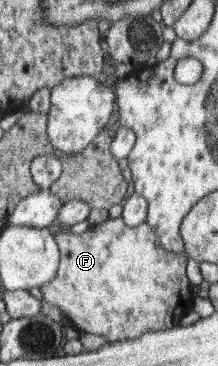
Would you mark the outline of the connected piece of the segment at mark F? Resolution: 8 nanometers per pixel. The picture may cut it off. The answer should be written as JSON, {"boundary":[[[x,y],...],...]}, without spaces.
{"boundary":[[[109,218],[106,221],[96,224],[95,226],[91,225],[88,229],[81,234],[71,233],[69,228],[59,228],[55,231],[55,236],[59,243],[59,248],[61,249],[61,254],[63,255],[63,262],[61,267],[59,267],[58,276],[55,276],[55,279],[51,280],[50,283],[47,283],[40,288],[44,300],[54,304],[58,309],[61,309],[64,317],[69,321],[69,324],[77,329],[79,332],[83,333],[92,333],[95,335],[103,336],[107,339],[107,343],[115,343],[118,341],[125,340],[135,340],[142,336],[145,332],[151,330],[163,330],[167,331],[173,326],[179,326],[179,318],[183,318],[189,310],[191,309],[191,290],[189,290],[189,280],[185,276],[185,264],[187,264],[187,252],[169,252],[163,248],[163,244],[159,242],[158,234],[154,232],[154,229],[151,228],[146,222],[137,225],[136,227],[131,227],[127,225],[123,218]]]}

